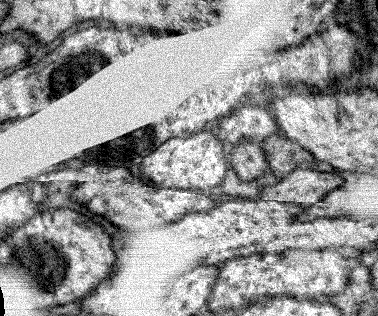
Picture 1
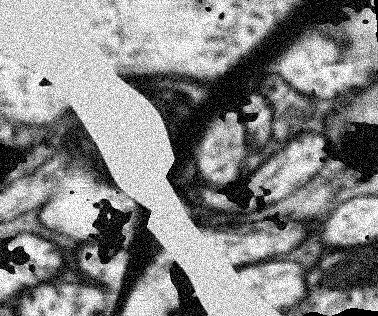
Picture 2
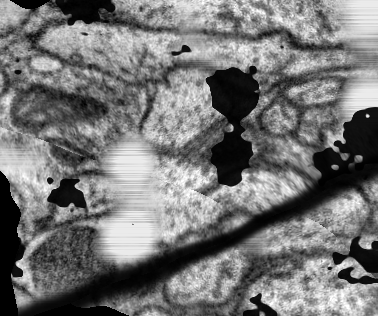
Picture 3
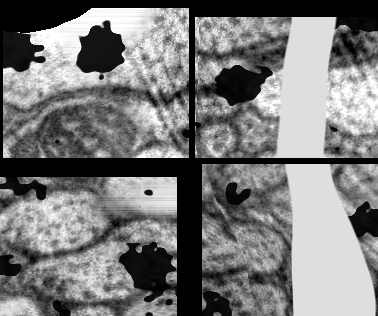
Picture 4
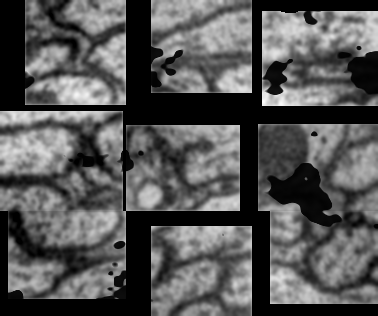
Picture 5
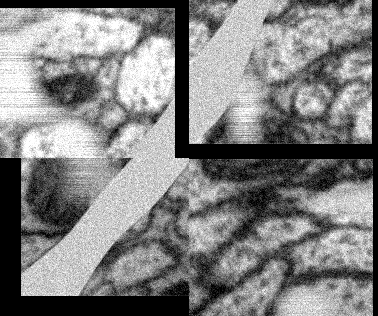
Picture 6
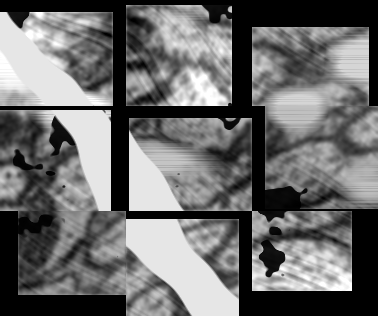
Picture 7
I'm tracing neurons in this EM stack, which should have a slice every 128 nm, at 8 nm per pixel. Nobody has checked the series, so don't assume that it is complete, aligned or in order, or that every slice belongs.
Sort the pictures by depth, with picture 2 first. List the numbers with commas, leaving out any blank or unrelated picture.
2, 4, 1, 5, 7, 3, 6

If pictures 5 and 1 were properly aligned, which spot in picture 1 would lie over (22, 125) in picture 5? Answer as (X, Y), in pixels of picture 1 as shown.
(324, 246)

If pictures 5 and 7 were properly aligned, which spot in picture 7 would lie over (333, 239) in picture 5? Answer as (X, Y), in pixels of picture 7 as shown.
(353, 120)

